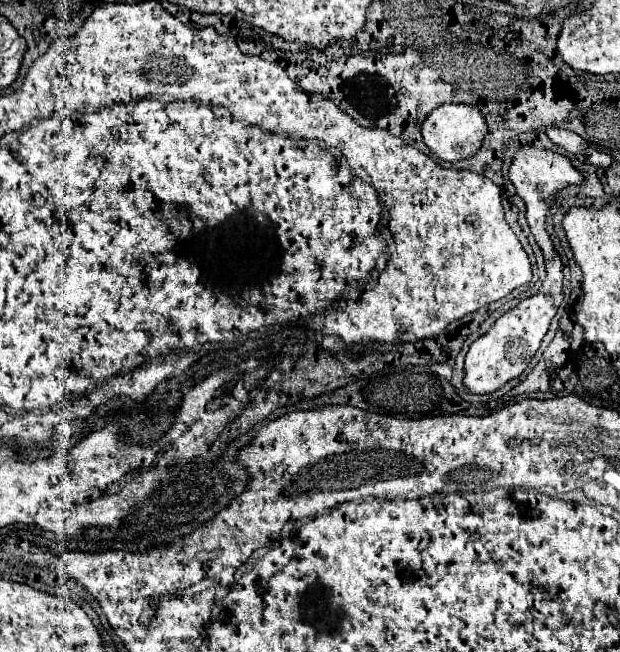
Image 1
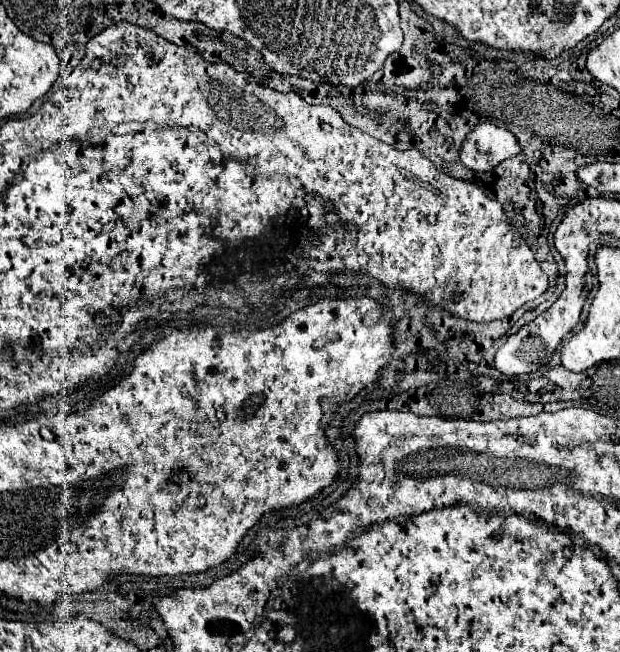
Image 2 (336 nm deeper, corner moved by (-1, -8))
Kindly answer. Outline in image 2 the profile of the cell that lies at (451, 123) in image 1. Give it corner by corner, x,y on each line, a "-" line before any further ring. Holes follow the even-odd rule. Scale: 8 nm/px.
492,123
476,125
464,141
460,151
462,163
472,171
490,171
498,163
518,155
522,151
518,139
502,127

